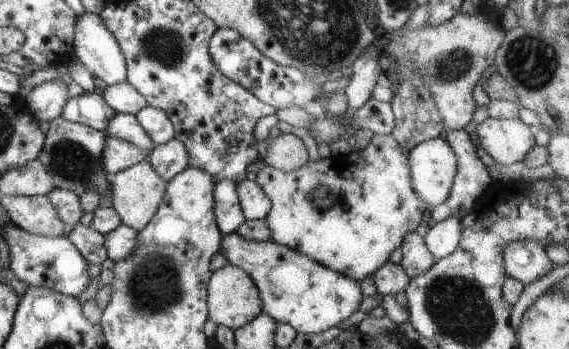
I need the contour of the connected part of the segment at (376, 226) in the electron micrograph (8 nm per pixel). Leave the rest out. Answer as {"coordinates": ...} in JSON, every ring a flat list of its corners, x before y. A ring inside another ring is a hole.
{"coordinates":[[374,135,362,152,353,150,352,155,333,155,317,162,310,160,294,172,284,172,266,165,256,172,255,182,271,203,270,212,264,218,272,232,271,241,296,250,358,283,374,275,376,270,389,262,394,250,402,245,404,236,416,231,427,212,427,206,412,188,408,151,401,148,391,135],[322,186,326,186,336,198,336,202,328,210,318,210,310,200,310,194]]}

